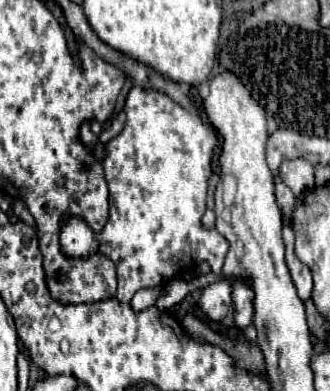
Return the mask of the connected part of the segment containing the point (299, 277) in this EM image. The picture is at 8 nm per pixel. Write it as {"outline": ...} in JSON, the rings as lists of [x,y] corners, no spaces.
{"outline":[[[290,224],[284,226],[284,244],[286,244],[286,264],[292,274],[292,282],[298,290],[298,296],[302,300],[308,300],[310,292],[312,292],[312,274],[294,254],[294,232],[292,232]]]}

